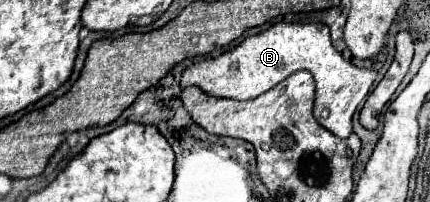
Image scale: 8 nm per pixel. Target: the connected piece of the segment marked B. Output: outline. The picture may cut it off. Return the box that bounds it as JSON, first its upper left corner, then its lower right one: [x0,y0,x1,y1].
[180,23,376,139]

